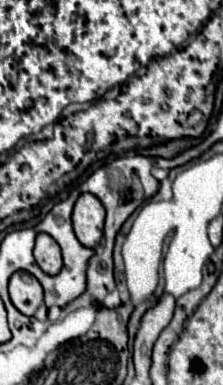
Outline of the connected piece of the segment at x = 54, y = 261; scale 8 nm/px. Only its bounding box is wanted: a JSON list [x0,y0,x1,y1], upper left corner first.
[34,233,62,275]

